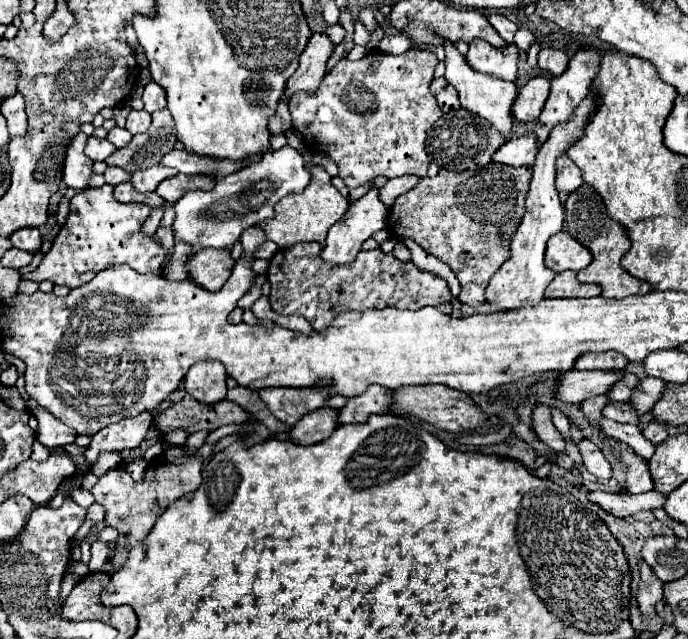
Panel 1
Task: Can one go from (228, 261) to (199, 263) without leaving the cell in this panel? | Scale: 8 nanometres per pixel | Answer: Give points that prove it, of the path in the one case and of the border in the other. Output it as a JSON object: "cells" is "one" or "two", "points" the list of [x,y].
{"cells":"one","points":[[211,257]]}

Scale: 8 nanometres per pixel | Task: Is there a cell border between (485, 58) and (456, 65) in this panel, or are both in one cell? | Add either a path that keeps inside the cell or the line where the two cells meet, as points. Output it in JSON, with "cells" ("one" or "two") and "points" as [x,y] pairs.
{"cells":"two","points":[[465,57],[469,67],[476,72],[486,73],[503,81],[519,81]]}

